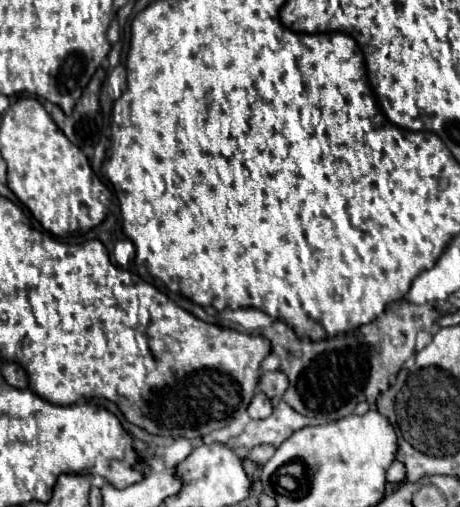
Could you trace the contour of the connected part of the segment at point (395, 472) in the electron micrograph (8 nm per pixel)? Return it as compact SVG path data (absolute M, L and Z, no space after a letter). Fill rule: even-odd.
M395 460L391 464L391 468L387 470L387 480L389 482L403 482L405 480L405 464L399 462L399 460Z

